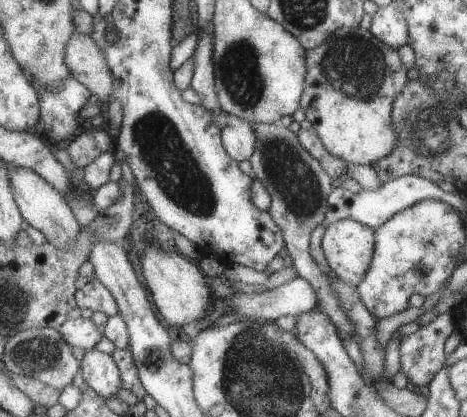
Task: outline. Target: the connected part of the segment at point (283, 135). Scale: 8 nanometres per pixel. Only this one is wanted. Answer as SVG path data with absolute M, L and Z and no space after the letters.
M251 123L258 140L254 154L249 158L253 164L256 178L263 184L272 196L269 212L282 229L286 241L286 251L290 252L296 270L314 287L318 295L316 310L325 314L337 330L340 340L354 338L354 325L342 308L341 300L331 287L329 278L318 268L318 262L312 256L310 240L314 228L324 220L327 200L324 196L330 194L330 177L325 173L320 161L304 148L299 134L281 123Z

